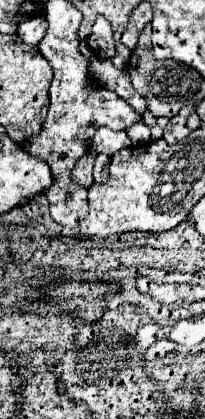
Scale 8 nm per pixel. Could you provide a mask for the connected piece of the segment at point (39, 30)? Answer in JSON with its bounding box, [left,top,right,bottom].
[18,16,48,46]

